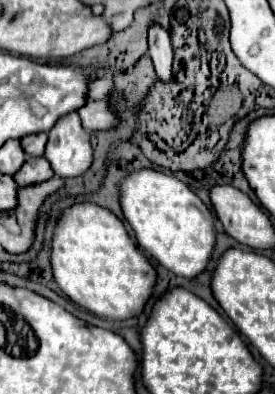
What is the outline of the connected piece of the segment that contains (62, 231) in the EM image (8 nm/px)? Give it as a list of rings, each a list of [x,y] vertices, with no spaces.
[[[80,203],[62,213],[52,245],[52,269],[56,283],[74,303],[112,321],[140,315],[158,279],[158,271],[140,253],[122,221],[94,203]]]

